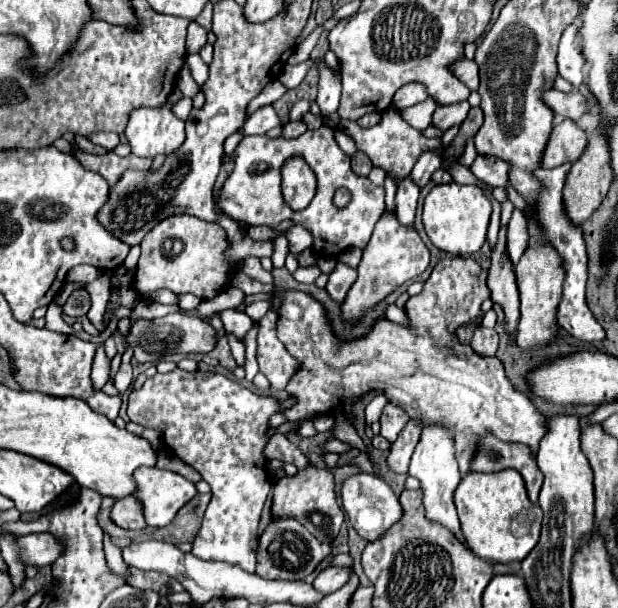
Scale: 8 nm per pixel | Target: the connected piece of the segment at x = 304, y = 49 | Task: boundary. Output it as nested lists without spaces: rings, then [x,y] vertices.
[[[327,20],[325,24],[316,27],[316,29],[304,40],[304,42],[297,46],[287,63],[290,65],[297,65],[307,60],[323,31],[331,30],[335,24],[337,24],[337,20]]]

